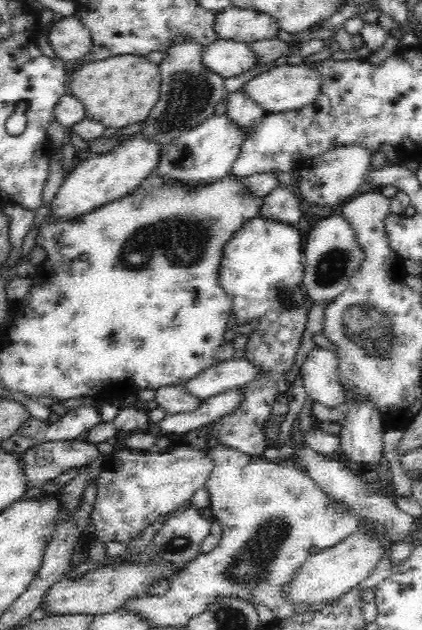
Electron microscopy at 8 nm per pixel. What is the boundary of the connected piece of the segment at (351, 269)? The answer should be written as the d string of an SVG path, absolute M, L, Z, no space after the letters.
M342 213L317 221L309 237L305 239L303 252L305 256L304 288L308 290L308 296L314 303L331 301L341 295L365 259L364 251L356 240L355 229L349 225Z

